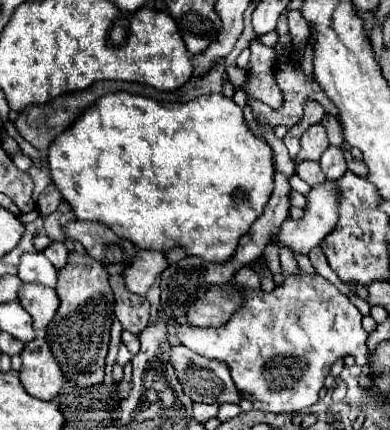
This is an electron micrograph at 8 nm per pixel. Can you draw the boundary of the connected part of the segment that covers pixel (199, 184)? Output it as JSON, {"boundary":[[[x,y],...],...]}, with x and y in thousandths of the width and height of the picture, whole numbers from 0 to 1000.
{"boundary":[[[331,214],[269,219],[269,223],[249,228],[244,242],[228,247],[228,256],[213,256],[208,270],[172,302],[162,302],[162,312],[151,312],[131,330],[131,340],[121,349],[121,377],[126,377],[136,428],[151,437],[162,465],[172,465],[182,474],[182,484],[203,512],[264,516],[305,553],[341,563],[362,581],[433,586],[449,572],[469,572],[490,595],[510,595],[531,609],[556,609],[556,614],[582,609],[592,600],[592,591],[603,586],[603,577],[613,567],[613,553],[623,544],[633,544],[644,521],[674,493],[674,484],[700,447],[700,405],[705,405],[700,372],[695,372],[695,344],[638,307],[638,298],[623,284],[623,256],[592,228],[577,228],[572,219],[531,219],[531,223],[510,223],[500,233],[485,233],[485,237],[403,237],[403,233],[387,233],[372,223],[346,223]]]}

